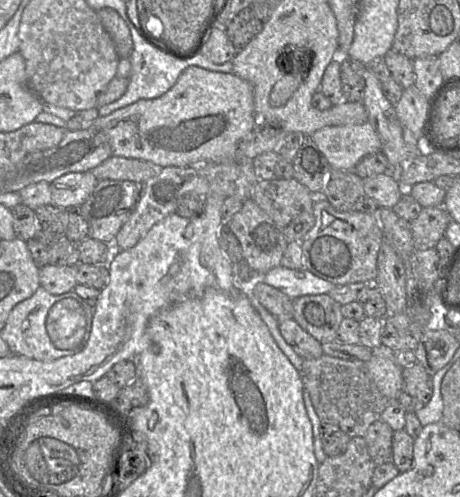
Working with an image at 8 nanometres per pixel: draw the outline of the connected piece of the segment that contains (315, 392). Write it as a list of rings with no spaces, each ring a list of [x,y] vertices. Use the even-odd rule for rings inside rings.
[[[326,354],[319,358],[303,359],[300,376],[320,421],[339,426],[351,438],[365,438],[369,426],[381,419],[383,411],[391,403],[378,390],[366,362],[360,360],[340,359]]]

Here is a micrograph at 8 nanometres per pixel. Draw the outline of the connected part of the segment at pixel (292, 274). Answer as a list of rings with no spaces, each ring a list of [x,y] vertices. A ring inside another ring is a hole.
[[[279,265],[272,268],[258,281],[273,286],[289,296],[328,294],[336,285],[323,280],[306,269],[294,270]]]

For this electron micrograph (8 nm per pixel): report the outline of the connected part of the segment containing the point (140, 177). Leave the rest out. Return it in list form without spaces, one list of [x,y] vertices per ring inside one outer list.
[[[111,156],[90,171],[98,181],[132,181],[140,185],[148,179],[157,176],[163,168],[165,167],[161,167],[149,161]]]

